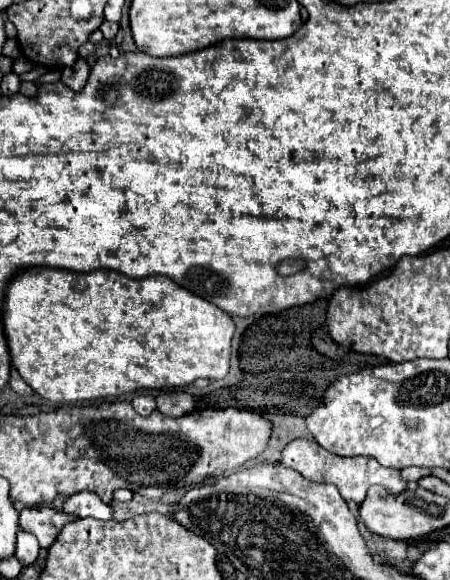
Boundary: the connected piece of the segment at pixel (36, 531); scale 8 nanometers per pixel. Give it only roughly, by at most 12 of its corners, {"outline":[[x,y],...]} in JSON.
{"outline":[[52,507],[20,511],[20,529],[44,549],[72,515]]}

